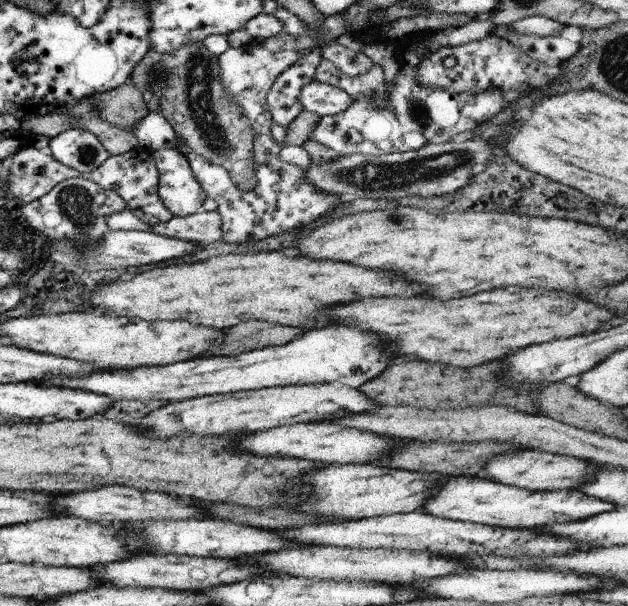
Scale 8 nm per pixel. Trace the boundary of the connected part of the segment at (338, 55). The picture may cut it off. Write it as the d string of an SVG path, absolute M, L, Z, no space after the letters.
M337 42L320 47L322 57L330 60L342 74L350 78L362 76L372 68L371 60L363 52L356 56L355 52Z

